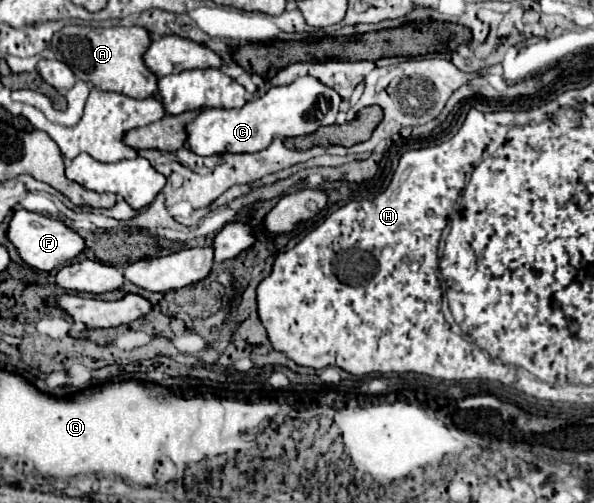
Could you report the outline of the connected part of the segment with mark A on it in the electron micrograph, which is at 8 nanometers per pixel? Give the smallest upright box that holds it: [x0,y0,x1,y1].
[50,25,158,99]

